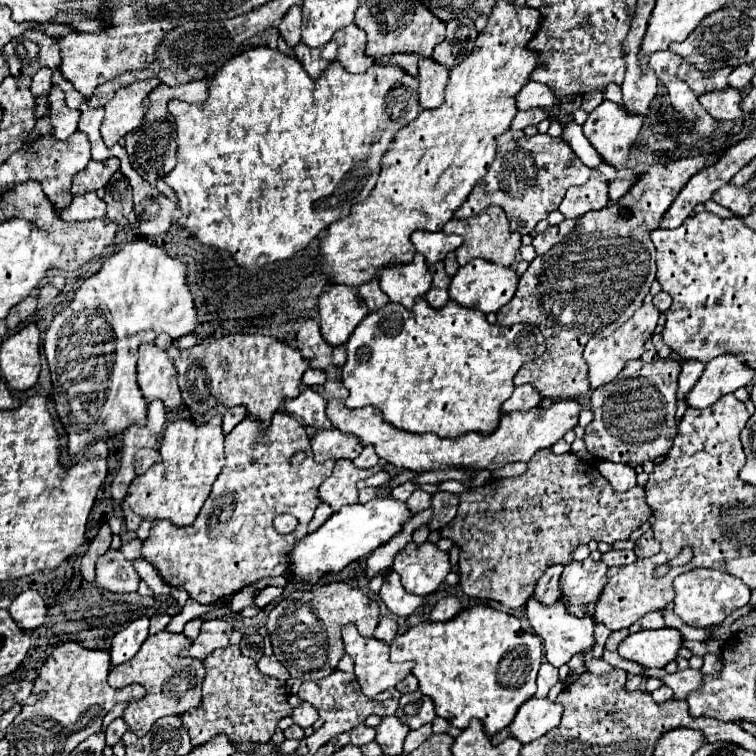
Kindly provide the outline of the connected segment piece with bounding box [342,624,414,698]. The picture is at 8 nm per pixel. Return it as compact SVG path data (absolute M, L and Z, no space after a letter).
M348 624L342 630L342 638L346 654L350 654L350 658L354 660L356 680L360 682L362 692L370 698L396 686L414 668L412 662L402 662L402 664L390 662L388 644L376 638L360 636L356 626L352 624Z

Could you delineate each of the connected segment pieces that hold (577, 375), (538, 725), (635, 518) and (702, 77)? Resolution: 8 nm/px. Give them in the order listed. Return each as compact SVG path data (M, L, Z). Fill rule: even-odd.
M712 156L680 158L668 166L652 166L622 200L610 202L604 210L584 214L562 244L530 262L528 270L520 276L512 302L496 312L498 324L534 324L546 338L546 352L518 370L514 378L516 386L532 384L542 398L552 400L582 396L590 390L588 368L582 364L586 342L594 336L612 334L642 306L656 278L656 250L650 242L650 232L660 224L682 186Z
M530 698L526 704L520 706L514 722L492 736L492 744L496 746L510 736L522 744L528 744L556 728L560 724L560 716L562 716L560 704L550 702L548 698Z
M549 448L539 450L530 458L528 470L522 476L504 478L500 486L482 484L462 492L458 498L458 514L442 528L440 536L450 538L460 548L460 586L472 598L496 600L506 608L522 608L532 596L542 572L546 572L550 564L570 564L578 544L588 544L590 540L608 544L628 540L630 534L652 516L642 486L618 494L594 464L590 466L586 460L578 460L572 452L558 456Z
M682 62L678 68L678 78L684 80L696 96L700 96L702 92L728 90L726 78L730 72L732 72L732 68L722 68L716 72L698 72L698 68L694 68L692 64Z

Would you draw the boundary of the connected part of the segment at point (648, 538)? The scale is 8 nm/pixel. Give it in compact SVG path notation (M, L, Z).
M652 530L644 532L644 536L636 542L634 552L636 552L638 558L648 558L648 556L654 556L654 554L660 552L660 544L652 538Z

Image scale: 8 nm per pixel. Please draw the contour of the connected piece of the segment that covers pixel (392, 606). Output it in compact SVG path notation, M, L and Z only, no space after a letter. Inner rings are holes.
M392 572L384 580L382 590L380 590L380 598L388 606L388 610L396 616L410 616L416 612L416 608L420 608L424 604L422 596L416 596L416 594L410 594L404 590L400 576L396 572Z

